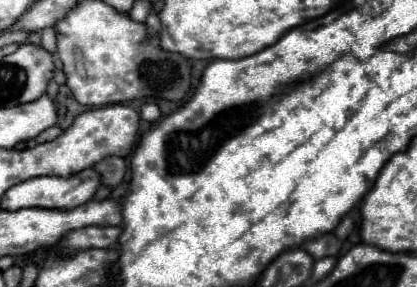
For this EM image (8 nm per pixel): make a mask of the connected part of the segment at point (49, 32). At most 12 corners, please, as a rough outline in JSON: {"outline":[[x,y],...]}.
{"outline":[[55,29],[41,31],[41,45],[55,53]]}

